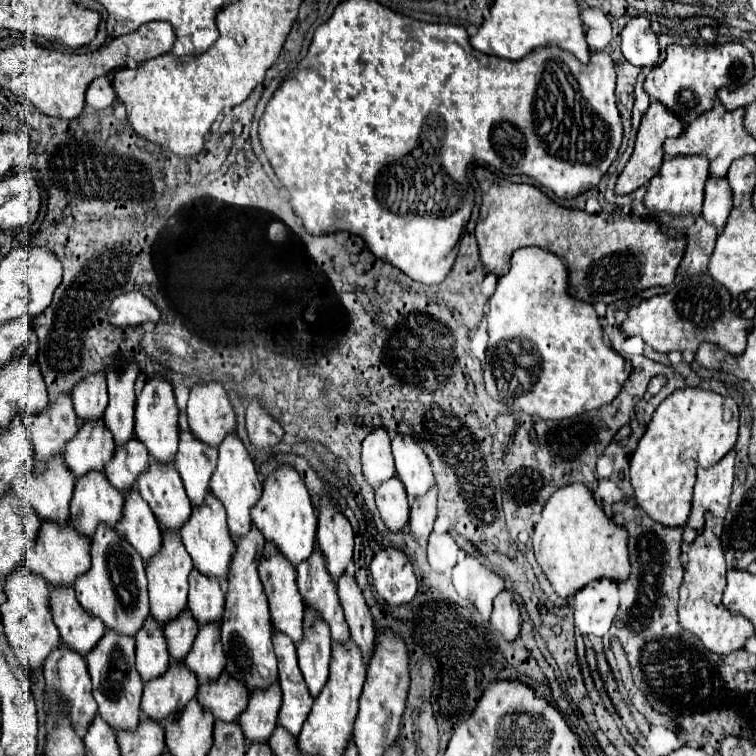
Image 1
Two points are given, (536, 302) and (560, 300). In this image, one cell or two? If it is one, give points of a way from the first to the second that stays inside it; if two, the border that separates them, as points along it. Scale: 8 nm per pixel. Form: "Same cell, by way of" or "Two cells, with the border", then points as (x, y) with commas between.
Same cell, by way of (548, 300)

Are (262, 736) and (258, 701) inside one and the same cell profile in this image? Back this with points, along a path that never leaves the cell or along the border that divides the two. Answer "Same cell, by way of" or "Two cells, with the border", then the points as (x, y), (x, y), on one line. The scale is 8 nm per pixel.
Same cell, by way of (255, 731)

